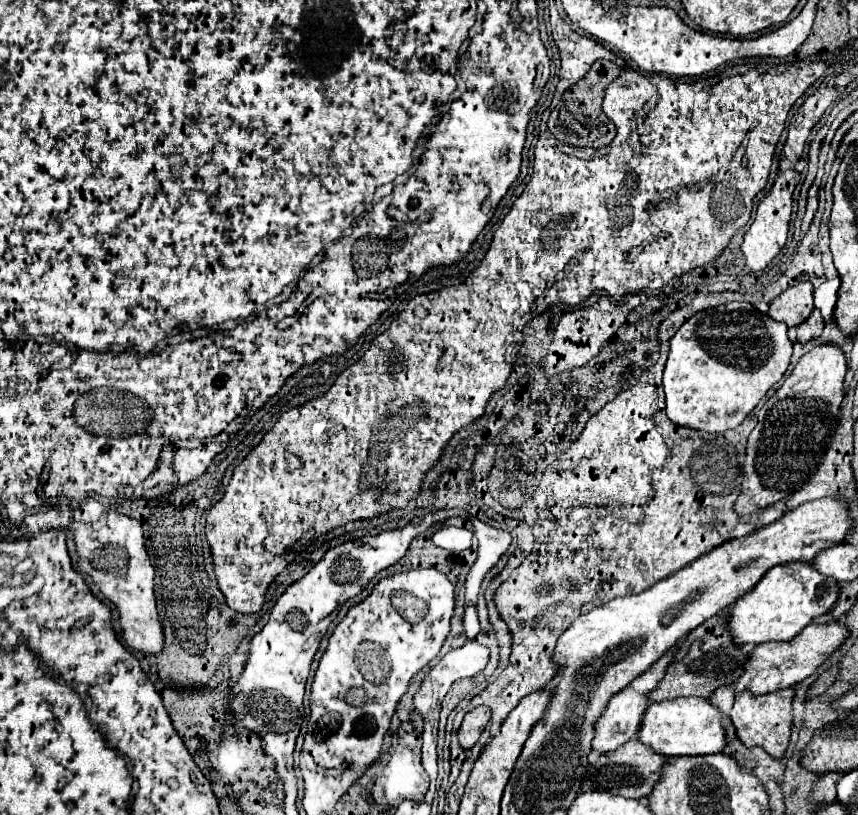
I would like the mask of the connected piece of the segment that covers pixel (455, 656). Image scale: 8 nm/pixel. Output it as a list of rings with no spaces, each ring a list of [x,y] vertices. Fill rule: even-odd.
[[[467,640],[465,646],[447,652],[439,660],[439,664],[433,666],[427,672],[427,676],[423,678],[419,690],[413,696],[413,708],[423,718],[423,756],[437,756],[435,746],[437,746],[437,728],[439,728],[439,708],[441,708],[441,700],[447,694],[447,690],[451,688],[451,684],[455,680],[475,676],[477,672],[481,672],[487,666],[487,662],[489,662],[489,650],[485,646],[481,646],[481,644],[477,644],[475,640]]]

